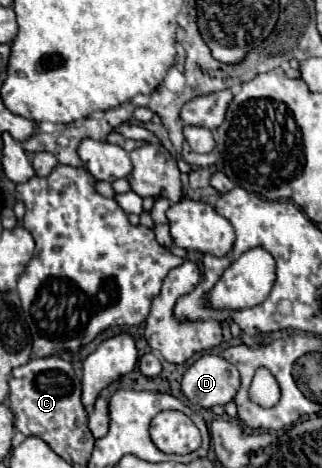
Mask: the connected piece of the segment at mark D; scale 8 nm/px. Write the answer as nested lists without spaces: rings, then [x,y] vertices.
[[[204,353],[196,359],[182,377],[184,395],[202,407],[226,405],[234,399],[240,387],[238,369],[224,357],[214,353]]]

